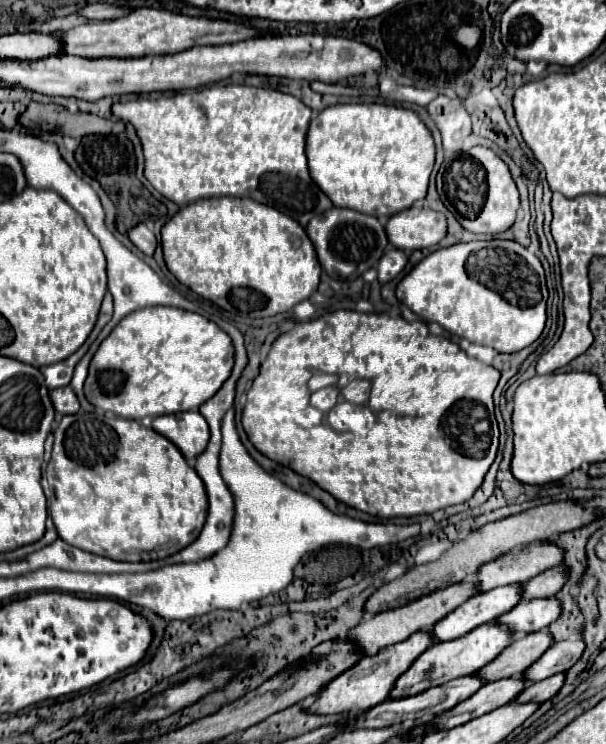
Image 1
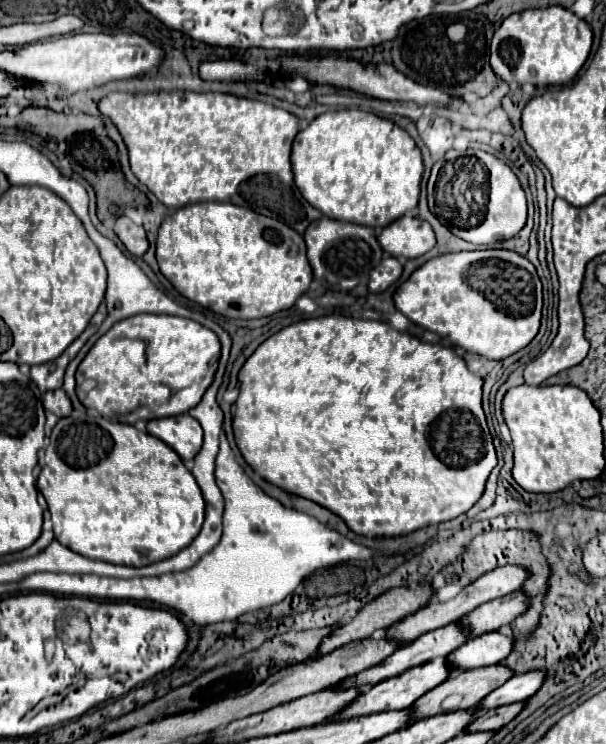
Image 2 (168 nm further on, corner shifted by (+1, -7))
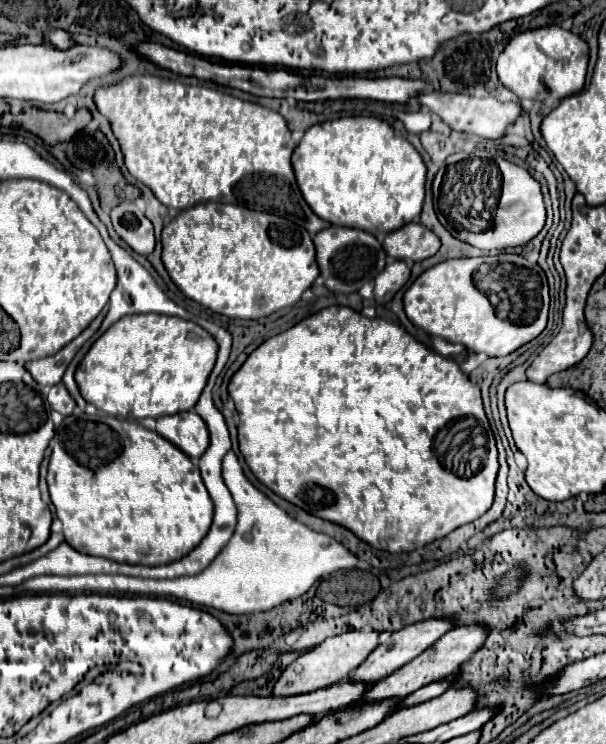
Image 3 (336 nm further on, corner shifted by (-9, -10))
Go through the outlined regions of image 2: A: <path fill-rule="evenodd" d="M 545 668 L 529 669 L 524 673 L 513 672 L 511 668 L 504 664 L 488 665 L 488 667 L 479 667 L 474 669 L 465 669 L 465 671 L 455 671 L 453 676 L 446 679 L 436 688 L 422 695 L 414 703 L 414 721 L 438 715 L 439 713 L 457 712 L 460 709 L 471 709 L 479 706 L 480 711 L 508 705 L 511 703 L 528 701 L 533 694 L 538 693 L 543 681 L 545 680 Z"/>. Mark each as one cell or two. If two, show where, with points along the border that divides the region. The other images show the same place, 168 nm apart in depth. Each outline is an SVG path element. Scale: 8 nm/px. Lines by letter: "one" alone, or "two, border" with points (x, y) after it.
A: two, border (515, 675), (495, 688), (479, 705)

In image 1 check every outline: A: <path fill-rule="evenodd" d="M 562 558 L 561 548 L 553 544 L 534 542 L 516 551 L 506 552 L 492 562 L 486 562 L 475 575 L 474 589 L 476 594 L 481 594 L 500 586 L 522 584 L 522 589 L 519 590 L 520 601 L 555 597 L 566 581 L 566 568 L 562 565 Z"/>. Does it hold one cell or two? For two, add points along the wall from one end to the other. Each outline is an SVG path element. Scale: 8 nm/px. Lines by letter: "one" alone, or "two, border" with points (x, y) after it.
A: two, border (561, 565), (546, 569), (521, 583)

